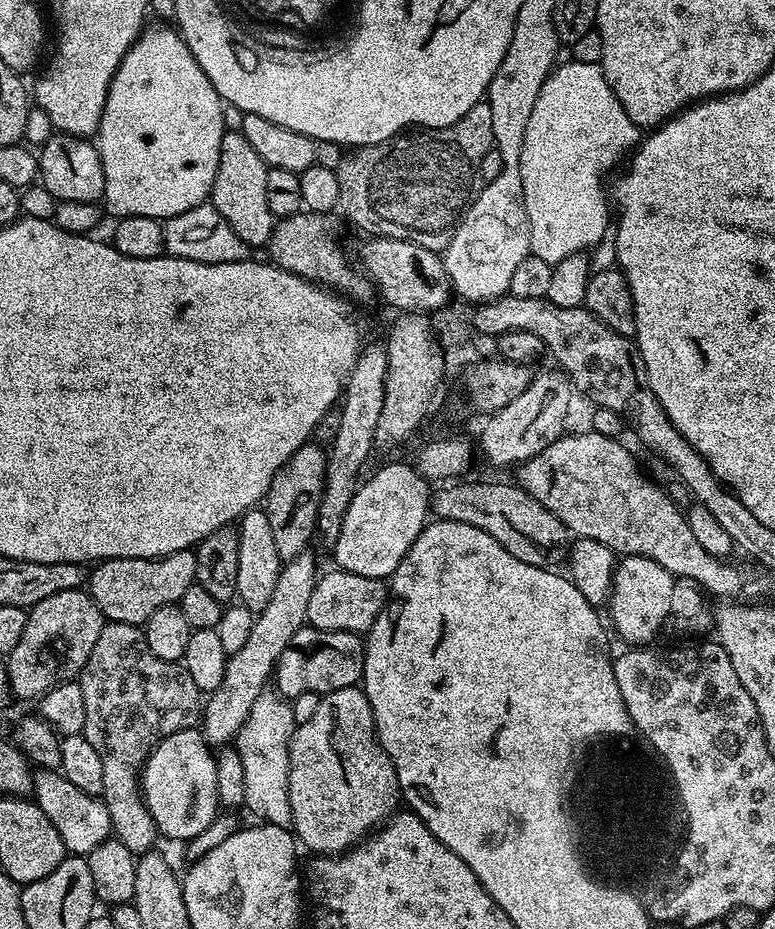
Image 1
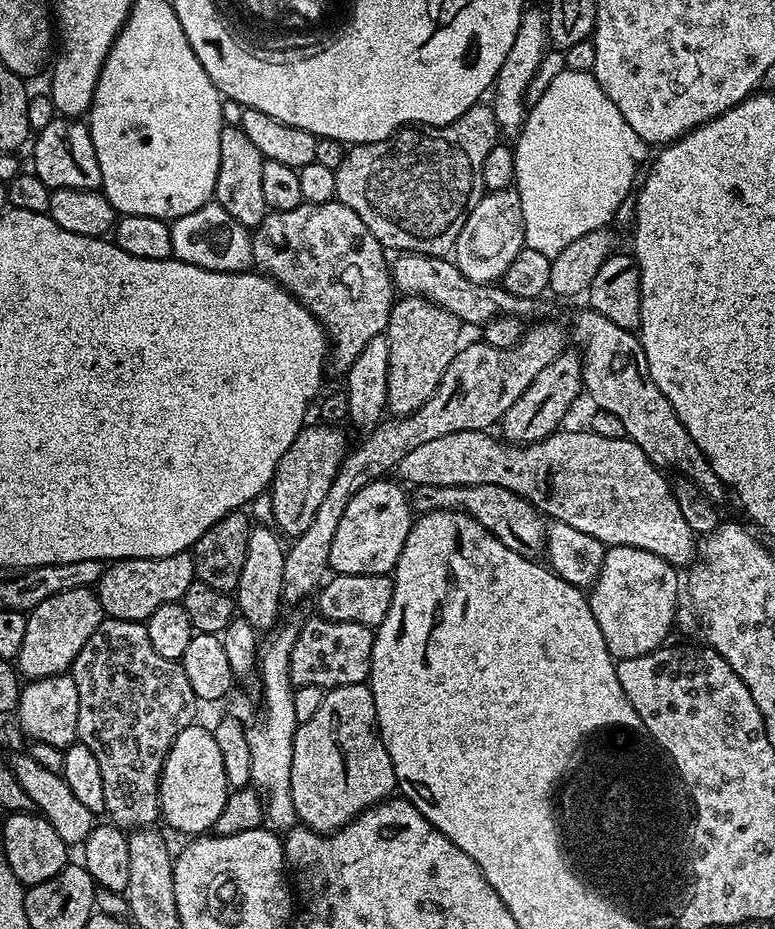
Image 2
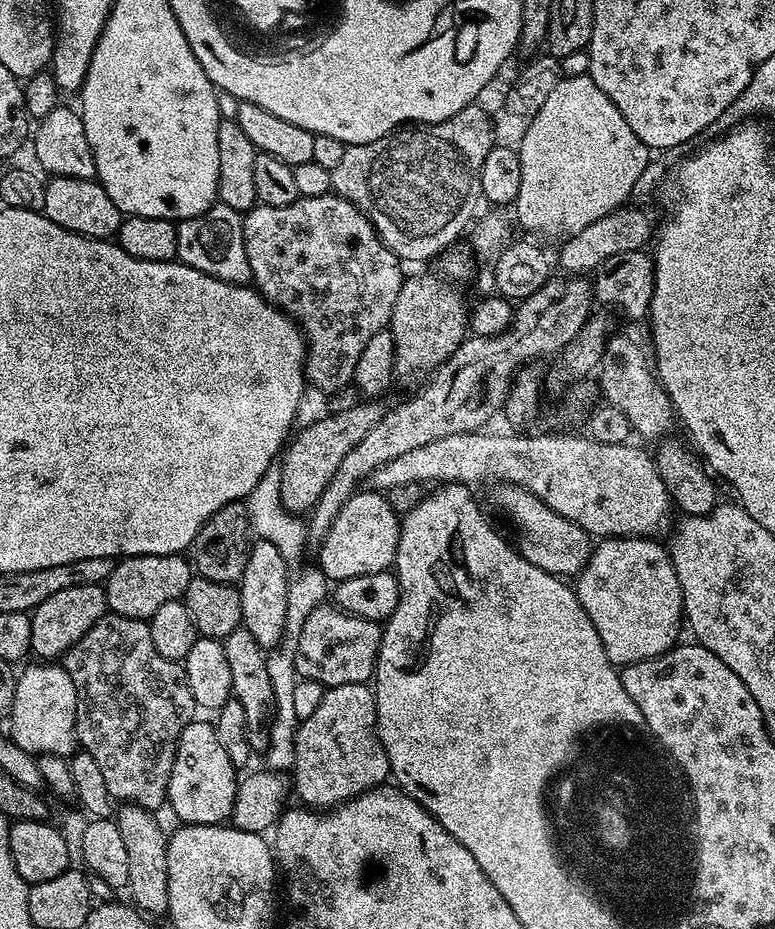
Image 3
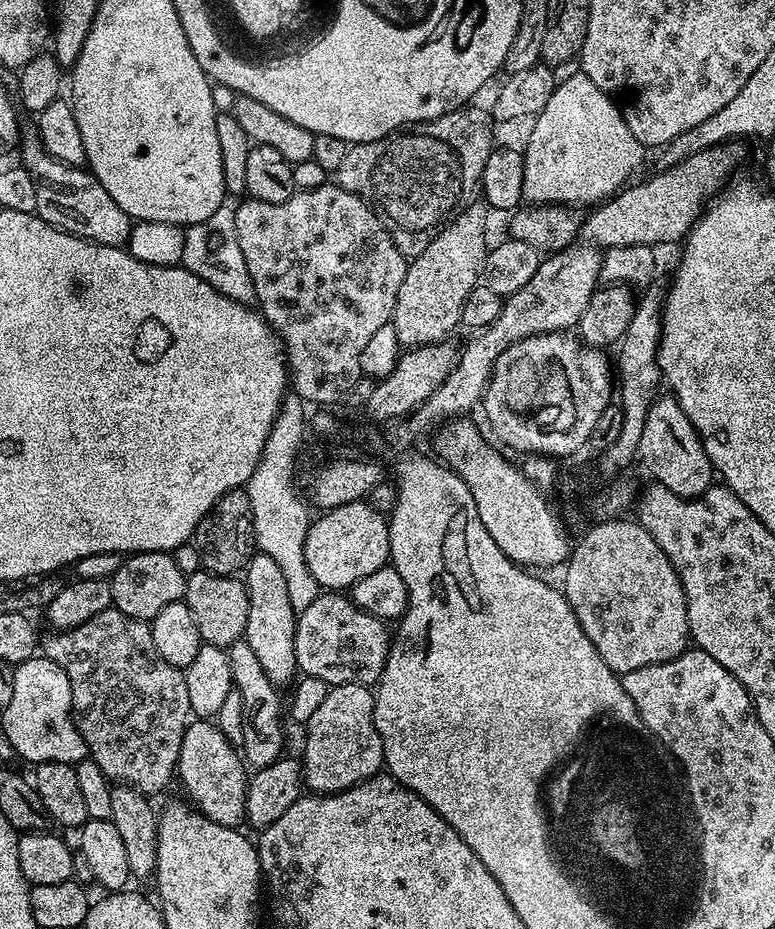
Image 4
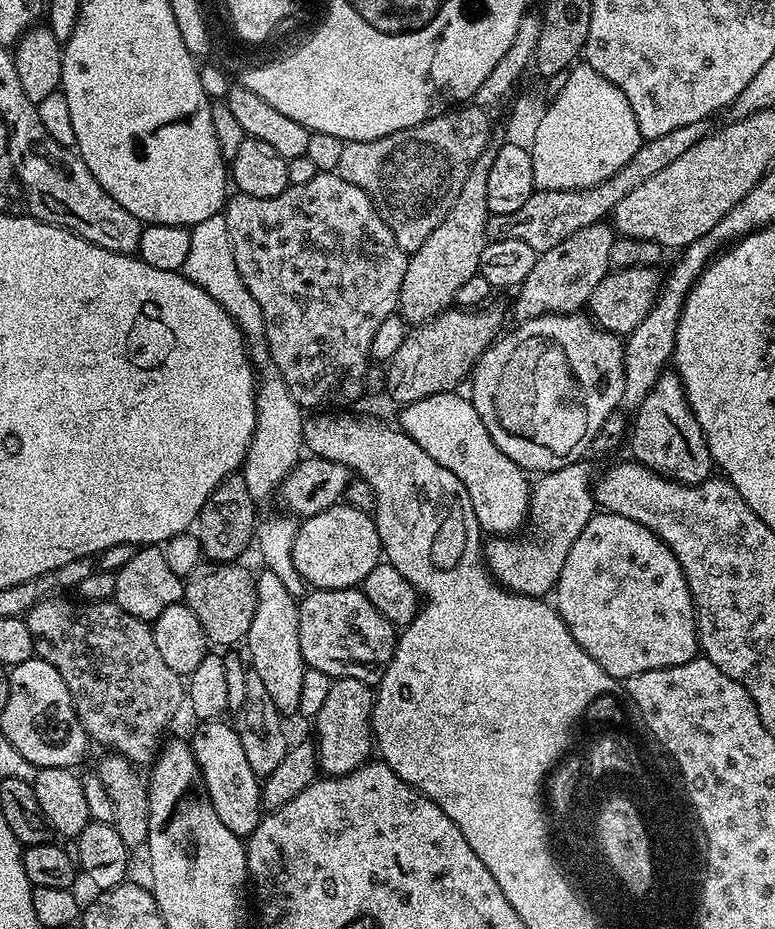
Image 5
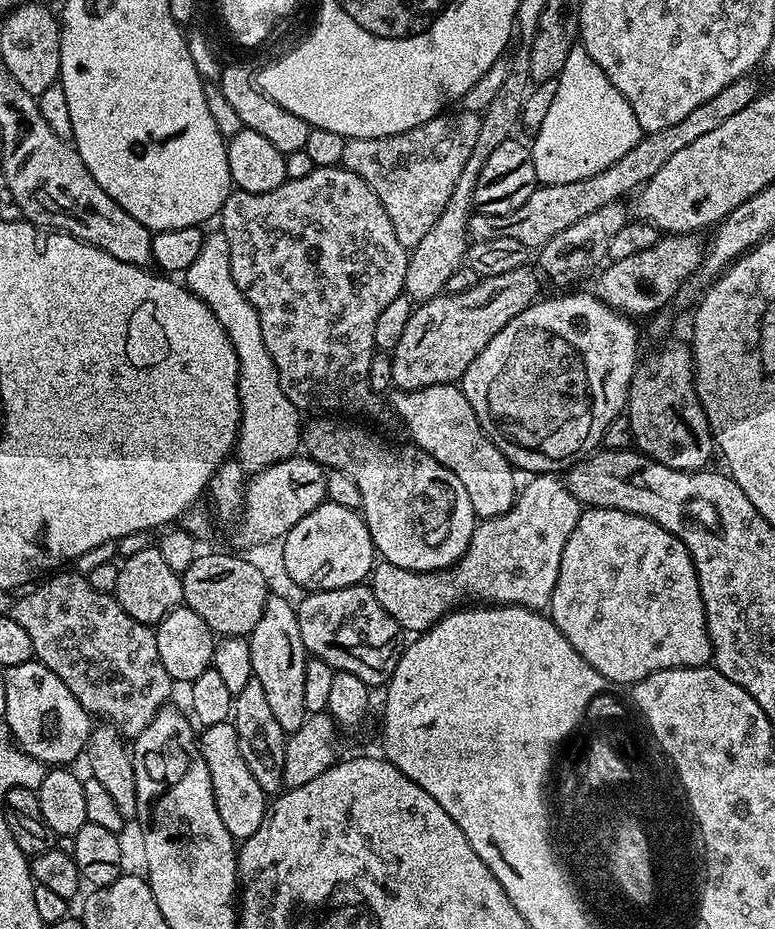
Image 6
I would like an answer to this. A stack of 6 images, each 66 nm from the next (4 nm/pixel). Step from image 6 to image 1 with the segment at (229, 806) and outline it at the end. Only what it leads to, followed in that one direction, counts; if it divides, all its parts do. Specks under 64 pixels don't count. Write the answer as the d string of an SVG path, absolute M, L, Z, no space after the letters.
M193 726L186 730L178 730L170 734L148 756L144 763L144 770L140 774L140 791L144 794L144 801L156 823L156 831L161 837L169 836L172 840L187 842L194 839L218 814L218 770L213 749L204 738L203 731Z

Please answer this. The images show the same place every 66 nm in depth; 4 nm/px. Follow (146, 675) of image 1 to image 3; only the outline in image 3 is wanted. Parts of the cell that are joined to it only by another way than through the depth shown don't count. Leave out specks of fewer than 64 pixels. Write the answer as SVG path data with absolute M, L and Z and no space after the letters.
M109 614L64 653L62 666L70 674L70 682L74 682L76 691L76 739L79 747L98 762L106 790L110 790L113 801L137 804L149 810L163 809L168 798L170 770L174 770L178 738L198 712L190 694L185 665L162 658L162 654L154 650L148 621Z

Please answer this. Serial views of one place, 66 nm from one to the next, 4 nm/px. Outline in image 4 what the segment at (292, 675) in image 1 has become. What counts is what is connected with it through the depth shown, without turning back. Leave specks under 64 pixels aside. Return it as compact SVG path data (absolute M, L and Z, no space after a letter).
M336 590L321 591L318 598L314 598L314 602L310 602L310 606L306 606L306 610L302 610L296 617L296 633L294 634L294 654L296 655L297 669L303 675L313 676L314 678L322 678L322 682L326 682L330 686L333 684L366 684L375 685L379 681L382 670L388 661L388 645L390 643L390 632L386 629L385 621L379 620L376 616L371 616L366 610L362 610L347 595L341 594Z

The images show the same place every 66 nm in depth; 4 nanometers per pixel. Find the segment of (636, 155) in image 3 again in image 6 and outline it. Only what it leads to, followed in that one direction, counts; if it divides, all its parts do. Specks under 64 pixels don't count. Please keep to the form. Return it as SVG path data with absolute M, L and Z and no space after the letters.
M583 46L570 50L566 66L562 66L558 92L539 129L534 132L536 141L530 144L536 179L541 185L565 184L590 178L618 162L626 150L642 138L642 129L630 102L606 78L602 66L590 58Z

